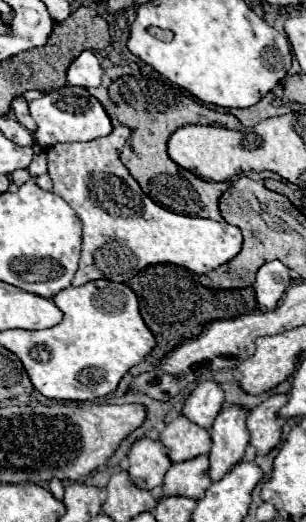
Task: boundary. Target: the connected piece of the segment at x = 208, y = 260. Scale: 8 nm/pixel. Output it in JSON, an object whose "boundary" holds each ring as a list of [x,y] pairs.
{"boundary":[[[118,125],[108,137],[88,143],[58,143],[46,151],[48,173],[54,183],[52,193],[60,195],[82,219],[82,257],[72,285],[84,285],[94,279],[126,283],[146,265],[156,263],[180,265],[202,275],[234,259],[242,249],[238,227],[226,221],[176,215],[142,193],[120,161],[120,149],[128,137],[130,129]]]}

